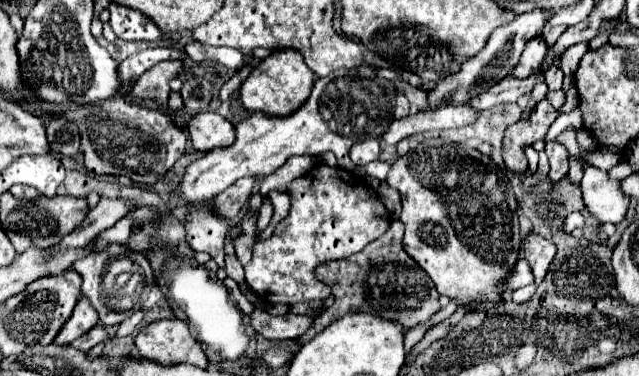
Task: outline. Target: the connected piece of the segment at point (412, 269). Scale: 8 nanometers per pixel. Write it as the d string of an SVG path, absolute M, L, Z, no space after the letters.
M392 221L390 229L380 239L376 239L376 243L370 243L366 249L362 249L358 255L352 255L350 259L342 259L342 261L328 261L316 269L318 279L330 285L334 295L334 305L314 319L312 329L308 329L306 335L300 337L300 343L308 343L328 323L340 319L350 311L374 313L384 319L400 321L406 329L410 329L430 319L440 309L438 291L432 279L404 251L402 237L404 237L404 223Z

